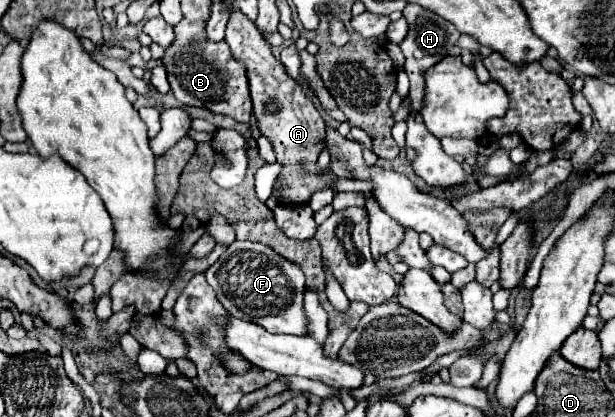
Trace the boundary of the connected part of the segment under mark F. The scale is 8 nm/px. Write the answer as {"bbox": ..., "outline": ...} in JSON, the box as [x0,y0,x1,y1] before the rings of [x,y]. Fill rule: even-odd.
{"bbox":[205,240,307,334],"outline":[[[235,240],[205,276],[231,316],[263,326],[271,334],[307,334],[307,316],[303,310],[305,274],[295,262],[283,258],[269,246]]]}

